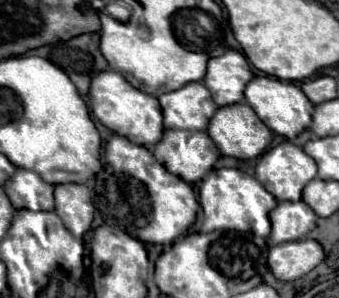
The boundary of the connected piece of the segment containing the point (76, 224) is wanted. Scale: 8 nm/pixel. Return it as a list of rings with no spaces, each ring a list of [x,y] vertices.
[[[57,184],[54,187],[55,212],[63,220],[65,228],[81,238],[93,222],[93,202],[91,192],[83,184]]]

